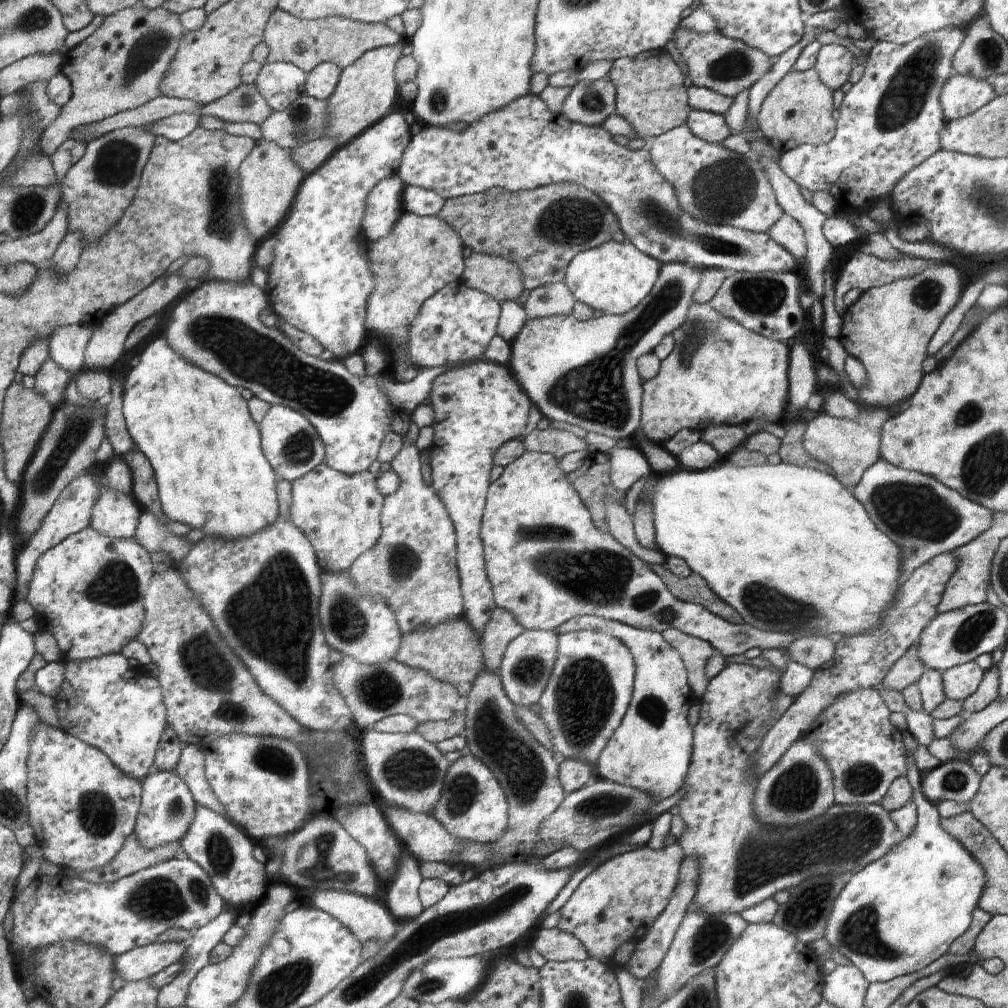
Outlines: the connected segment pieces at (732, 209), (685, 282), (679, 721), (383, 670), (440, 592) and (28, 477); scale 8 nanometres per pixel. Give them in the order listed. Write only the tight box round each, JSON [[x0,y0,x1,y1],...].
[[647,124,784,233],[508,263,703,440],[556,615,695,801],[334,656,466,733],[348,411,464,636],[18,400,106,543]]

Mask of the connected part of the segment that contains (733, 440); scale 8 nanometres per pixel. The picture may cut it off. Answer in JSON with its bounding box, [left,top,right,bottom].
[700,425,747,456]

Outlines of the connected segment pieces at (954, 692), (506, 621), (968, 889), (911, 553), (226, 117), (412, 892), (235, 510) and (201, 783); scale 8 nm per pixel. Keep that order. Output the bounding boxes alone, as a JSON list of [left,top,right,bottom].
[[941,661,984,701],[480,606,525,672],[824,792,985,983],[852,457,993,577],[197,83,273,125],[386,849,425,922],[123,338,280,539],[174,745,226,816]]

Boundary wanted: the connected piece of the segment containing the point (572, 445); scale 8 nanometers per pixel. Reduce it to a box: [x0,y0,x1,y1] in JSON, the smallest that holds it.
[522,427,587,460]

